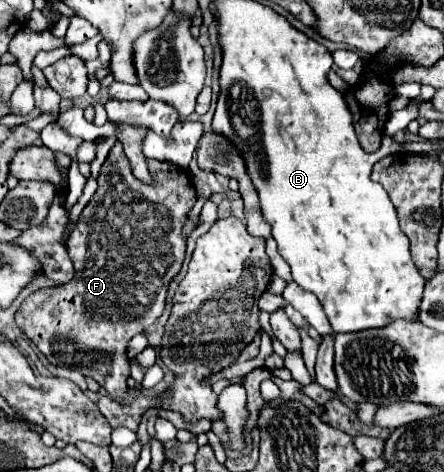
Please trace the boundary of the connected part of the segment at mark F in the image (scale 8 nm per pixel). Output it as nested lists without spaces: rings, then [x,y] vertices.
[[[114,143],[100,169],[98,189],[86,203],[76,227],[68,237],[68,255],[76,269],[74,279],[66,285],[38,289],[36,293],[28,295],[16,311],[18,327],[26,333],[28,339],[34,341],[38,351],[50,363],[68,369],[80,369],[84,375],[96,379],[96,383],[102,385],[114,401],[126,401],[130,391],[126,385],[126,379],[130,377],[130,359],[126,357],[130,339],[150,327],[166,307],[168,285],[180,273],[186,253],[182,225],[188,217],[188,211],[196,203],[192,179],[188,179],[184,169],[154,159],[148,159],[148,169],[152,183],[136,181],[122,143]]]

